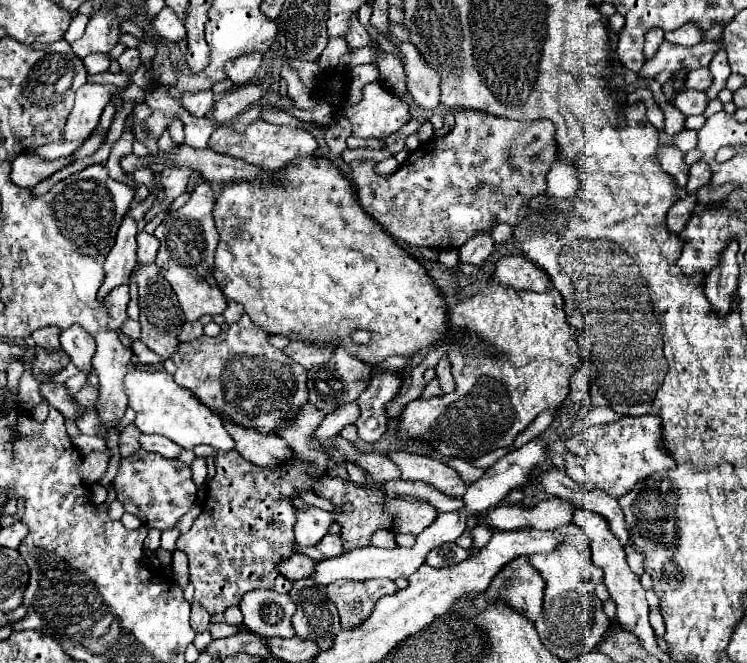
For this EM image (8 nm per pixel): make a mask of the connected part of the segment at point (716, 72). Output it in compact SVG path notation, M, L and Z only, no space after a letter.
M719 39L719 53L715 53L715 57L711 59L711 65L709 65L709 71L713 75L713 83L709 89L705 89L705 95L711 99L717 97L717 93L725 87L725 81L727 77L731 75L731 69L729 69L729 63L727 63L727 51L725 51L725 43L723 39Z

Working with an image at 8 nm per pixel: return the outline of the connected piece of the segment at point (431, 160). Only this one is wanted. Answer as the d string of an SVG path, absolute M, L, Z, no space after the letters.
M457 111L451 133L421 143L393 175L373 175L373 161L353 161L351 171L361 207L393 239L445 251L459 249L479 233L491 233L495 225L519 225L529 201L545 193L545 173L555 157L555 125L547 119L527 123Z

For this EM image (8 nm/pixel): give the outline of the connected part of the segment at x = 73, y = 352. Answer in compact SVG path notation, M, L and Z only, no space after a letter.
M71 325L69 329L61 331L61 349L69 355L69 359L87 373L91 369L91 357L95 353L95 343L93 337L81 327L81 325Z

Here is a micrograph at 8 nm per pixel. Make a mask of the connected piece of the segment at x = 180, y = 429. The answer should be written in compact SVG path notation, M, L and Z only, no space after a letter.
M165 369L157 373L147 371L131 371L125 375L125 391L129 397L129 407L137 413L135 427L141 433L157 433L163 435L175 443L179 443L183 449L191 449L195 445L209 445L221 451L231 451L233 439L223 427L223 419L207 409L193 393L187 393L187 389L175 385L173 375L169 375Z

